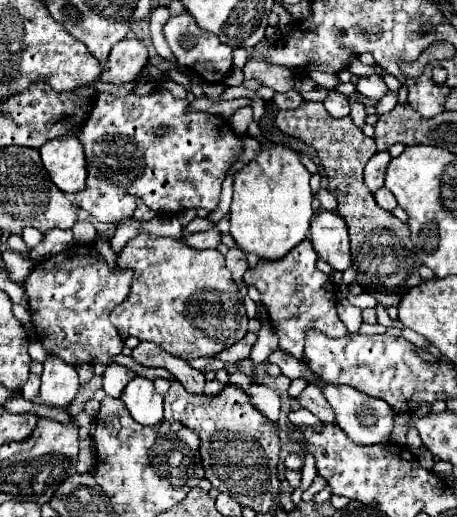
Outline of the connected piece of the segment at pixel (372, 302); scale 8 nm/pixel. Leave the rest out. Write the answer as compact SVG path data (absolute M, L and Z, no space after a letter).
M362 293L362 295L348 295L348 301L354 305L354 307L360 307L360 309L364 309L364 307L376 307L378 305L378 301L372 297L372 295L368 295L368 293Z

